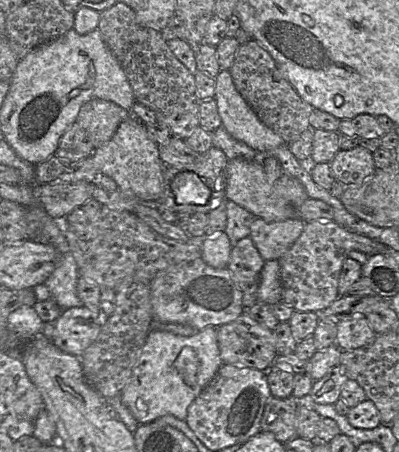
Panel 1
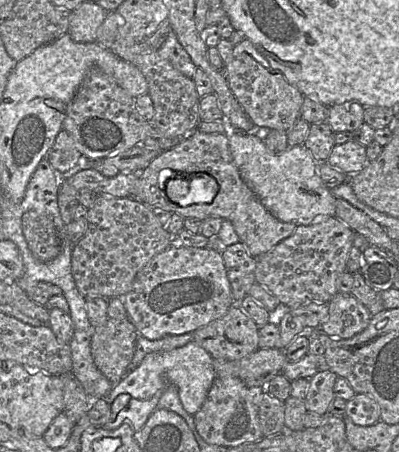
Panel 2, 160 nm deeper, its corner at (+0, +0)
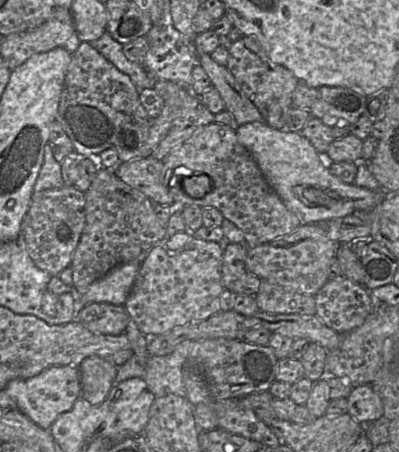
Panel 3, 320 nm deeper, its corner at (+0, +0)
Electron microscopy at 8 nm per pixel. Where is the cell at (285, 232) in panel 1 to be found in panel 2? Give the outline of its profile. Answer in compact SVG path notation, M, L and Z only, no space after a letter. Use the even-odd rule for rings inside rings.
M197 129L192 131L186 138L179 141L177 145L169 150L162 151L142 171L130 197L150 208L160 207L172 213L178 213L182 217L205 220L208 217L220 217L230 220L234 229L251 256L257 257L289 237L297 227L292 222L282 222L275 218L261 203L258 197L242 180L238 168L235 165L229 148L229 138L224 133L204 133ZM169 169L176 174L190 175L192 173L208 173L215 178L219 190L212 202L192 204L186 207L173 205L164 193L171 174L160 173Z

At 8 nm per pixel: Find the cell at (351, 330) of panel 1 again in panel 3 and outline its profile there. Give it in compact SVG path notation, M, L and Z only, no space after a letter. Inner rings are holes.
M344 275L328 279L314 299L316 316L339 333L360 326L372 311L369 290Z

